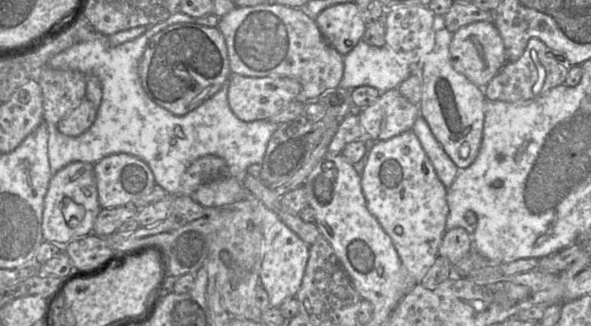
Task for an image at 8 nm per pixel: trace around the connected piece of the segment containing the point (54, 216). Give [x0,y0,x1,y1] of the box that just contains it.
[42,161,101,243]

